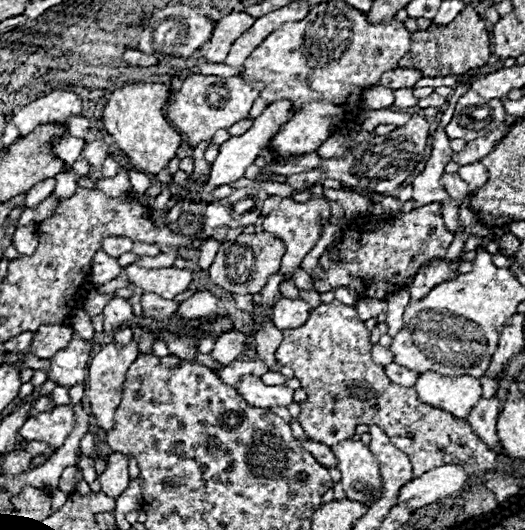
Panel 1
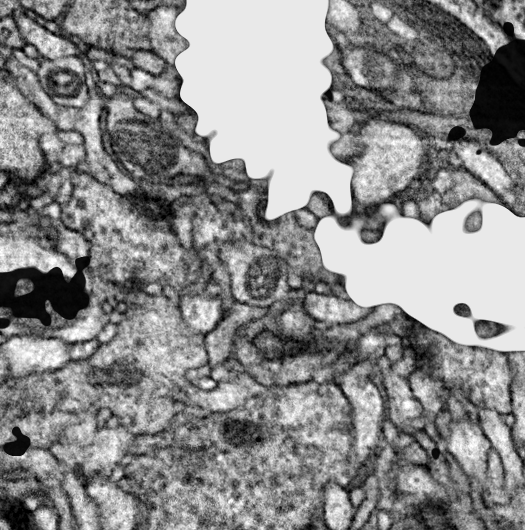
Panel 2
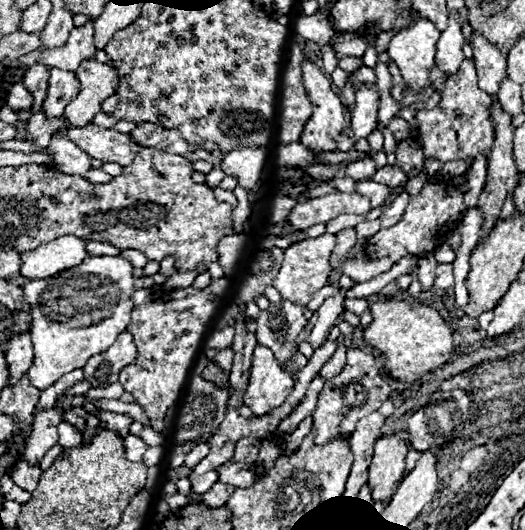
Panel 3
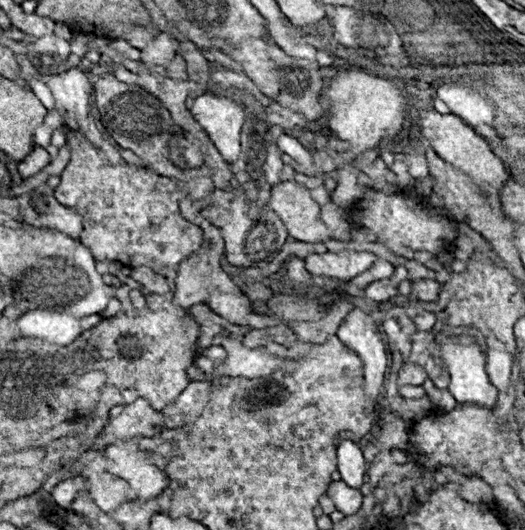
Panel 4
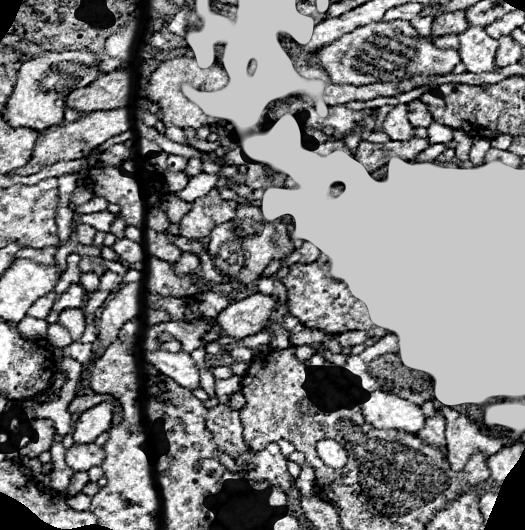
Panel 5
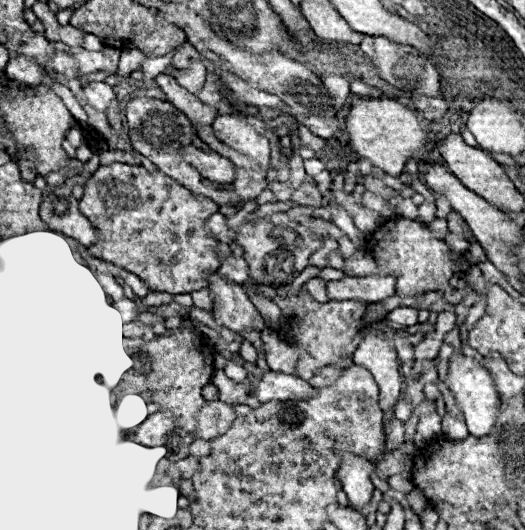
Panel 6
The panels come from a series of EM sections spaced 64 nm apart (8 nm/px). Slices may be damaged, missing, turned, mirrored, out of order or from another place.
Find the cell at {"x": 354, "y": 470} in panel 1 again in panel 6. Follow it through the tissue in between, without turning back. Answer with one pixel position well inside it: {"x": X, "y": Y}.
{"x": 159, "y": 431}

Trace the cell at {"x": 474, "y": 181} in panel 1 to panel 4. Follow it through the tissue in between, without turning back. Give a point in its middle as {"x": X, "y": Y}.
{"x": 43, "y": 137}

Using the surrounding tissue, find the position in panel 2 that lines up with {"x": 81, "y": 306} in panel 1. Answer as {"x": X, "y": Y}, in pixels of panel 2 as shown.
{"x": 407, "y": 353}

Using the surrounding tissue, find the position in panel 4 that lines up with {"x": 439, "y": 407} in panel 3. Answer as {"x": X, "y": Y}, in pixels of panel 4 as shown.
{"x": 368, "y": 41}

